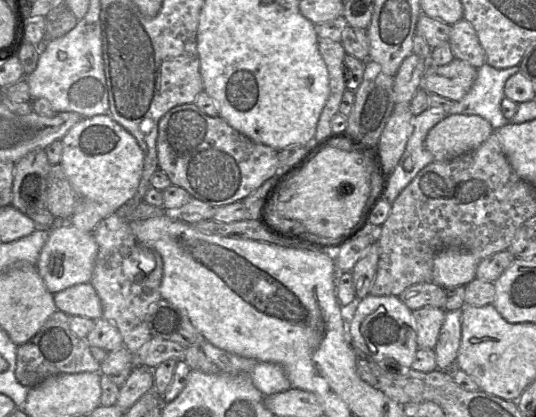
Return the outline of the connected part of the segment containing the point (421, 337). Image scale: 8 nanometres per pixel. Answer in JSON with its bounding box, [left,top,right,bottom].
[412,306,446,349]

